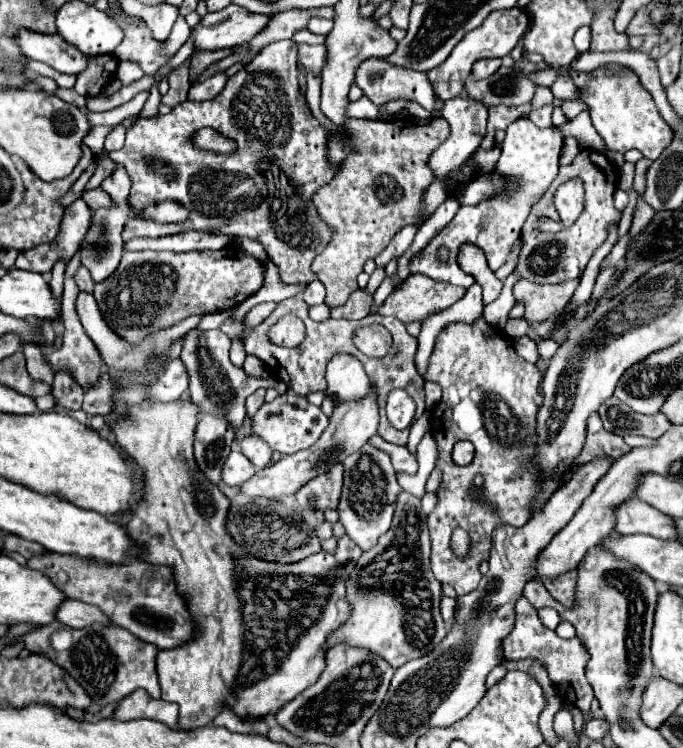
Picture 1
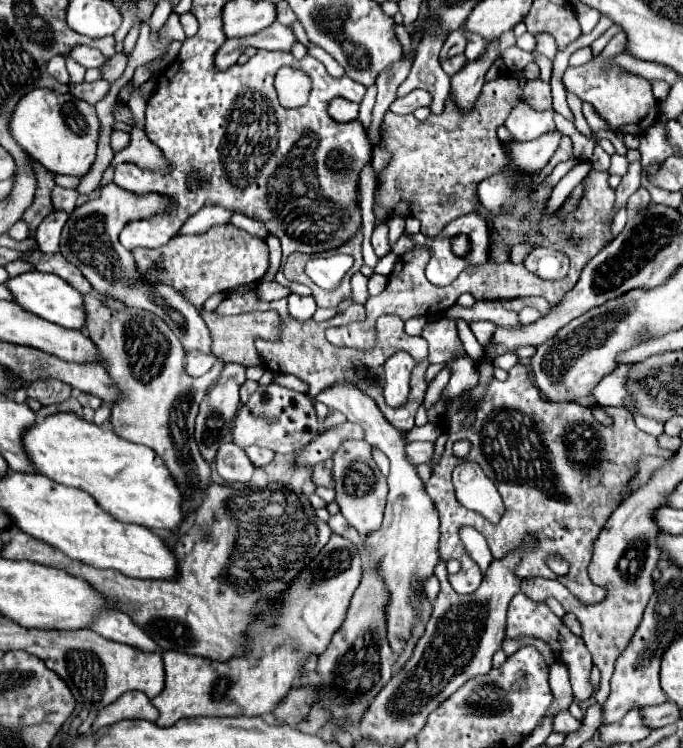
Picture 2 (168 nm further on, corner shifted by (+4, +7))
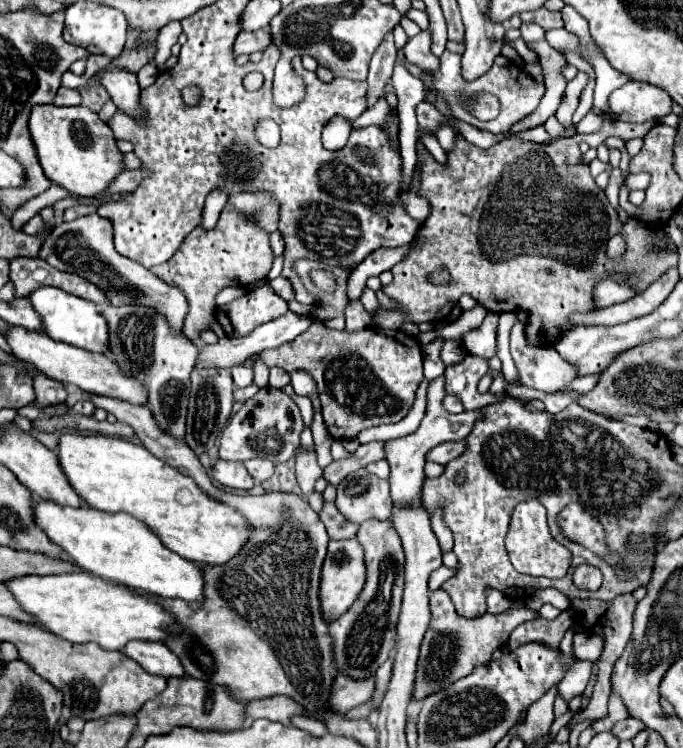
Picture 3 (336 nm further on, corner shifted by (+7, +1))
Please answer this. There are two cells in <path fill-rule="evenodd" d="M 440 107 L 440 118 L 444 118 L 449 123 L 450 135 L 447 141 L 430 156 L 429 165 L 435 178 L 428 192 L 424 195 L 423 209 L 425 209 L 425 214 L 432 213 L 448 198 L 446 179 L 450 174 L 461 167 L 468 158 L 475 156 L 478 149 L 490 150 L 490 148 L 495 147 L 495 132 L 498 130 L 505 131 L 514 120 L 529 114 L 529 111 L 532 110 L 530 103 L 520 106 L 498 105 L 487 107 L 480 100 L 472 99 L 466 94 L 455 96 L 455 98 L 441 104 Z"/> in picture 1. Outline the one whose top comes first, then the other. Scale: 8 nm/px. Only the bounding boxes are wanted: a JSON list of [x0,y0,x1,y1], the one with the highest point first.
[[423,94,488,214],[480,103,532,150]]

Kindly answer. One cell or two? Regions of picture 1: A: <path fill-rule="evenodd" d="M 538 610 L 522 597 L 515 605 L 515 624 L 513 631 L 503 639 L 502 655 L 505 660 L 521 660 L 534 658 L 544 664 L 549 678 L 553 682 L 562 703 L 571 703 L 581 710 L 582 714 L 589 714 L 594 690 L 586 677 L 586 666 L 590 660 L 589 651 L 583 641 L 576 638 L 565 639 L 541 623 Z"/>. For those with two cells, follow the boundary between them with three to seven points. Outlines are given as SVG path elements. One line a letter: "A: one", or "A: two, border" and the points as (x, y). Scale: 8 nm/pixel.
A: one

